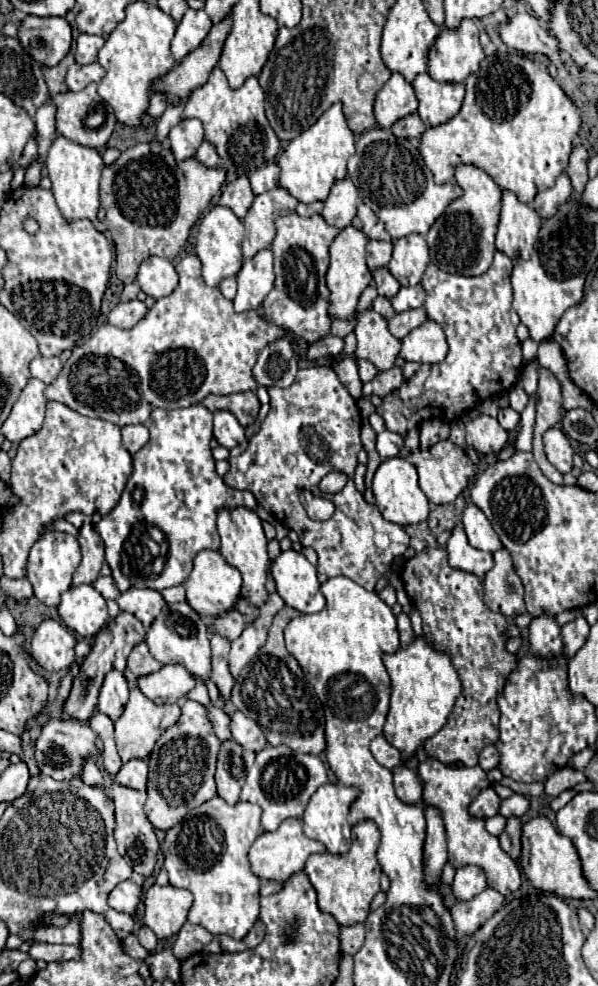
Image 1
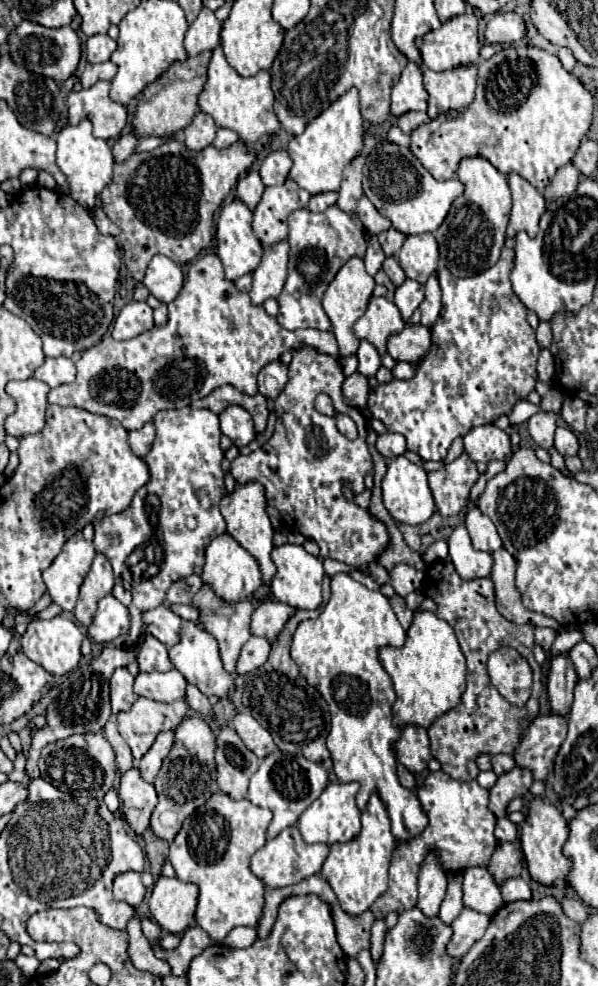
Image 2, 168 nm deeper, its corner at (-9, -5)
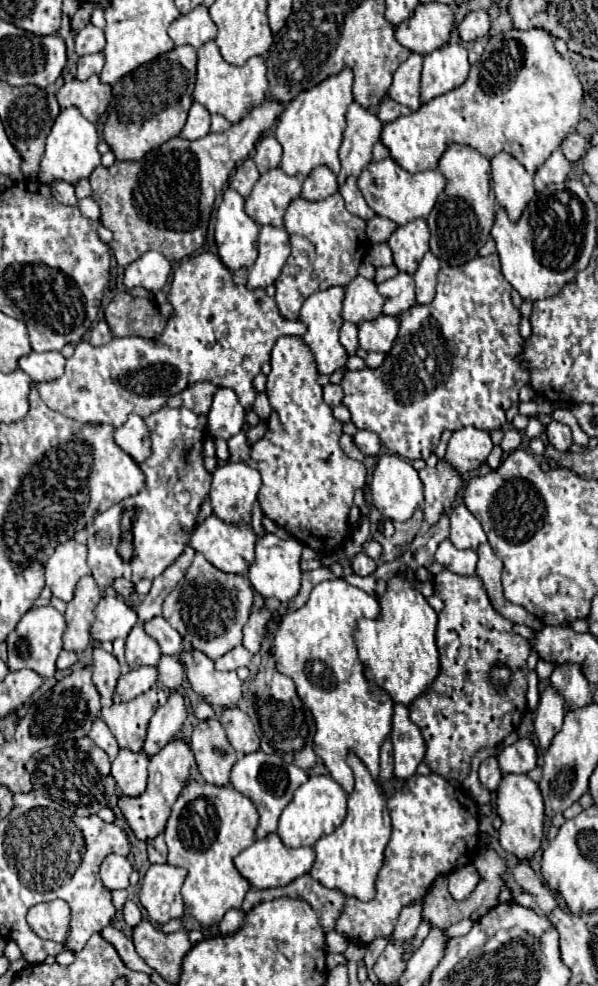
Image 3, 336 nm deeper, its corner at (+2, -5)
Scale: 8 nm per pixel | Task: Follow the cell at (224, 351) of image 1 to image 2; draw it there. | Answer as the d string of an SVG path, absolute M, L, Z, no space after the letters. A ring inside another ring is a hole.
M216 253L204 255L190 265L184 287L180 289L180 295L172 303L168 303L168 311L170 313L166 327L154 327L152 331L144 331L138 337L120 343L114 341L112 337L104 337L100 343L86 349L80 361L76 363L78 369L76 381L50 389L48 403L70 405L86 409L96 415L106 415L110 419L118 419L128 431L132 431L152 421L158 411L186 407L190 405L190 401L206 397L220 385L232 385L246 395L256 395L258 393L256 375L260 373L262 367L272 363L272 359L278 359L284 351L300 349L302 345L312 345L320 353L338 357L338 345L332 332L312 328L286 331L284 327L280 327L276 317L264 311L262 305L256 307L246 291L236 289L232 281L224 279L224 267ZM156 371L158 371L158 393L154 387Z

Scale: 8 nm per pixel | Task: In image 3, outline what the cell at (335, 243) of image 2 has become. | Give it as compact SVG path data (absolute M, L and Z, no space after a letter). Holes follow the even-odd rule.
M339 193L321 203L305 203L297 197L285 211L285 231L291 239L291 255L275 281L275 303L285 319L297 321L305 297L343 283L343 267L347 267L347 283L355 279L367 247L365 221L347 211Z

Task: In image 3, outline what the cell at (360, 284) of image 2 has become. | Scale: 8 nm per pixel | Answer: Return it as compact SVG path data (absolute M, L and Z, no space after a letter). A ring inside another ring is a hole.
M335 285L335 287L329 287L325 291L317 291L317 293L309 295L301 307L301 321L307 325L307 333L303 335L303 341L311 347L319 373L331 375L333 371L345 367L345 363L347 363L345 349L339 343L339 331L343 325L343 319L341 319L343 297L345 297L345 287Z

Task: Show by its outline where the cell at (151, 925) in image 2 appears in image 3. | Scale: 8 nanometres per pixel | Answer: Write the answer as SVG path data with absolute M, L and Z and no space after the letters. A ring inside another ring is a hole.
M127 901L125 907L123 907L123 917L125 917L125 923L129 927L137 927L141 921L143 921L143 913L141 909L133 903L133 901Z

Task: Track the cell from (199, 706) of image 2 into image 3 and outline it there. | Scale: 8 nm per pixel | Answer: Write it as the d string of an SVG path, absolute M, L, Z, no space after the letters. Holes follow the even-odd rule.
M163 655L161 663L157 665L159 671L159 681L169 689L169 691L181 691L183 685L183 665L175 655Z

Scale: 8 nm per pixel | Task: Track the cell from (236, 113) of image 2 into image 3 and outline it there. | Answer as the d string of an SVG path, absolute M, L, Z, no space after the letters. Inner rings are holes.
M209 41L197 49L199 61L197 61L197 81L193 89L193 101L201 103L209 113L223 115L231 123L239 123L243 117L249 115L249 111L265 101L267 93L267 79L265 79L265 61L263 57L249 59L243 67L233 67L225 63L221 53L217 51L215 41Z

